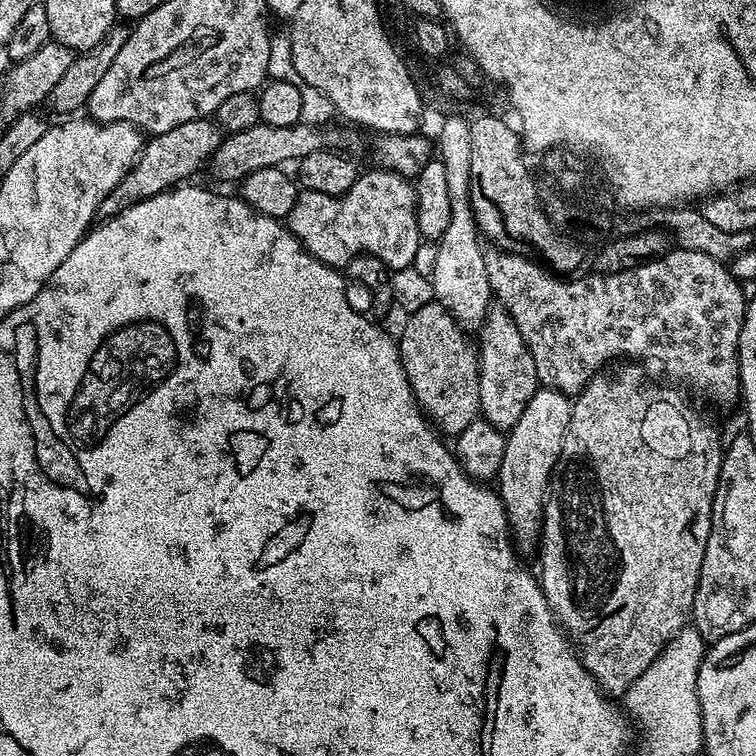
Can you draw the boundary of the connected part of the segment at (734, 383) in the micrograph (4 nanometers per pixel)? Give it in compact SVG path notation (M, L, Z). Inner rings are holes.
M495 246L489 247L485 251L484 261L486 262L486 278L490 282L493 295L510 314L510 318L514 318L514 326L518 326L518 334L522 334L522 342L526 342L526 346L530 350L530 358L534 358L537 381L543 387L557 388L565 396L575 397L595 372L613 363L617 358L627 358L629 361L647 366L653 373L655 373L654 371L661 372L665 376L661 376L665 381L675 382L685 389L693 388L694 391L701 392L710 403L717 404L720 408L732 408L736 403L738 405L741 403L738 346L740 345L740 331L746 307L746 291L744 292L746 288L741 281L732 276L729 265L725 261L715 260L709 254L698 253L696 250L682 249L676 246L667 253L666 258L649 259L641 262L636 268L604 275L587 274L588 276L582 276L584 274L580 274L575 278L561 278L535 259L521 256L518 252L505 252Z

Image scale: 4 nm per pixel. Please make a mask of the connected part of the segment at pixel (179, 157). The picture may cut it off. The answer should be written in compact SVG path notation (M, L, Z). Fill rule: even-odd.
M208 118L194 122L182 122L182 126L174 126L174 130L158 132L151 138L145 139L138 158L134 166L130 166L126 178L122 178L122 182L118 182L118 186L114 186L114 190L110 190L106 198L102 198L96 211L97 217L101 221L109 220L111 216L122 214L122 210L146 198L154 198L160 192L167 192L191 181L188 179L199 168L203 169L211 160L214 150L218 150L221 139L221 129Z

